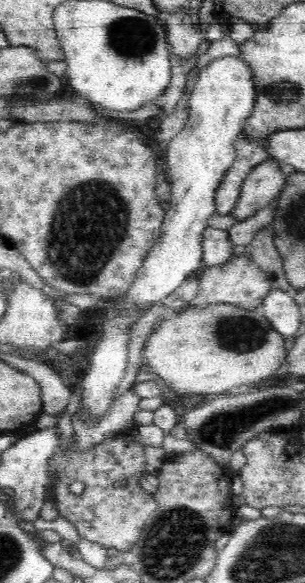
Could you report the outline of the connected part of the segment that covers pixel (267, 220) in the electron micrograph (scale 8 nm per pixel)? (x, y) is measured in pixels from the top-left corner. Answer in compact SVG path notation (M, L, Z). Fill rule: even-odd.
M275 201L266 205L264 209L260 209L258 213L250 216L248 219L237 222L229 229L227 229L230 241L234 249L238 252L242 251L255 236L255 233L263 229L267 225L271 225L273 220L273 209L275 208Z

